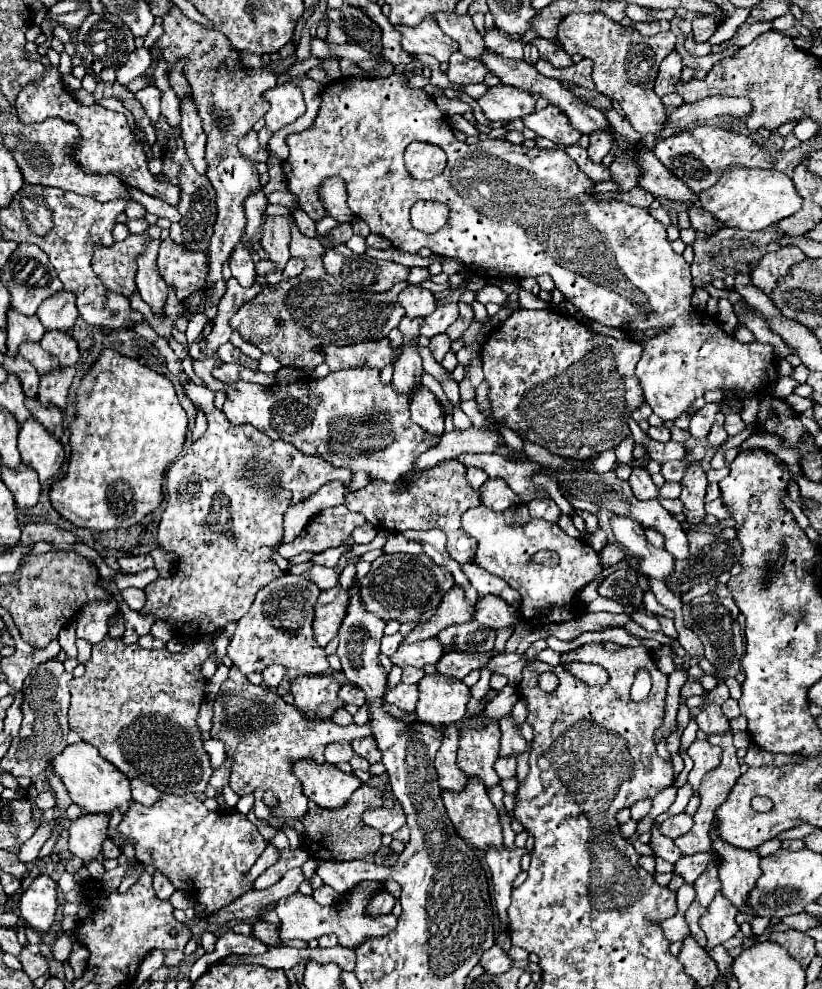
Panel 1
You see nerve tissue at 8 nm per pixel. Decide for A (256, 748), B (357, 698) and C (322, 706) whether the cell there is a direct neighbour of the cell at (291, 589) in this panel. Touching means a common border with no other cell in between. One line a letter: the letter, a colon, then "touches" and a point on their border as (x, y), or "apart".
A: touches (240, 670)
B: apart
C: touches (311, 673)

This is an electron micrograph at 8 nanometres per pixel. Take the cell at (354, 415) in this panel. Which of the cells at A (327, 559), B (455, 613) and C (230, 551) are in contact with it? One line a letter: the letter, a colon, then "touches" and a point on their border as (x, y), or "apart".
A: apart
B: apart
C: touches (285, 441)

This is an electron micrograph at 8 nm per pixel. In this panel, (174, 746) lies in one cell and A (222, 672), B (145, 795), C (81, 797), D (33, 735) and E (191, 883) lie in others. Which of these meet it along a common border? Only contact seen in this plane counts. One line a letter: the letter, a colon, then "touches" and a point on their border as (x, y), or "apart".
A: touches (205, 689)
B: touches (148, 783)
C: touches (106, 758)
D: touches (69, 703)
E: touches (180, 794)

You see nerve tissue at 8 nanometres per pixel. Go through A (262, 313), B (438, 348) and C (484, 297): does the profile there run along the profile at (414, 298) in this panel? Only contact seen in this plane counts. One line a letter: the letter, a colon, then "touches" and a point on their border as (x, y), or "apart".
A: touches (400, 302)
B: apart
C: apart

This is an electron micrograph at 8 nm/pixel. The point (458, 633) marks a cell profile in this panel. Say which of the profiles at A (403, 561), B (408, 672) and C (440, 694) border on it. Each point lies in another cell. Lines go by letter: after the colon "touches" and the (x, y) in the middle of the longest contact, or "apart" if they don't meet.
A: apart
B: apart
C: apart

